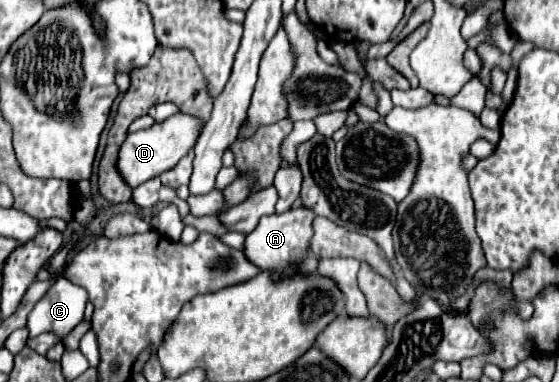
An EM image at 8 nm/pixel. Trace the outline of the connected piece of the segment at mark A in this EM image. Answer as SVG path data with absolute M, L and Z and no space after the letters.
M291 208L283 214L271 214L263 216L259 226L247 234L245 240L245 254L251 262L255 262L261 270L273 270L275 274L283 274L287 266L299 264L307 258L309 240L313 236L313 220L315 212L313 208Z

